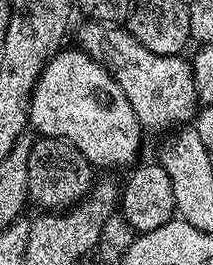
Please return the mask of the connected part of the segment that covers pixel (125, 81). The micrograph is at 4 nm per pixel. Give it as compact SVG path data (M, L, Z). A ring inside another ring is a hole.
M88 19L83 23L79 29L78 48L111 72L121 91L125 91L125 99L129 99L129 107L133 107L133 115L137 115L144 130L171 131L186 126L196 116L197 98L190 60L182 56L157 55L118 24L103 24Z

